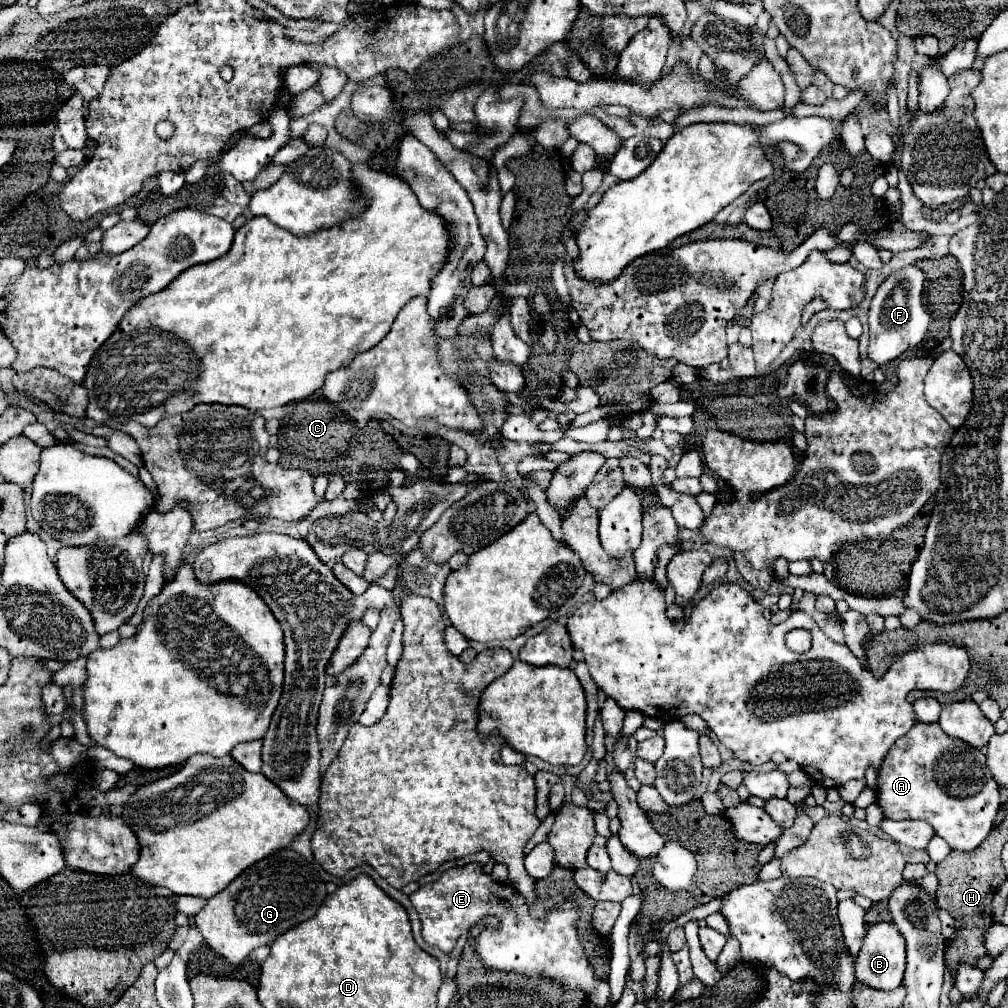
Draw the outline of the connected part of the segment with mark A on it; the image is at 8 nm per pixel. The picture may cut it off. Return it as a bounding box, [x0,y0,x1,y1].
[876,724,1000,850]

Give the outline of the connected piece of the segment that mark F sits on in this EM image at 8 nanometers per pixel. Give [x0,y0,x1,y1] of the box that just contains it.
[868,266,930,366]

